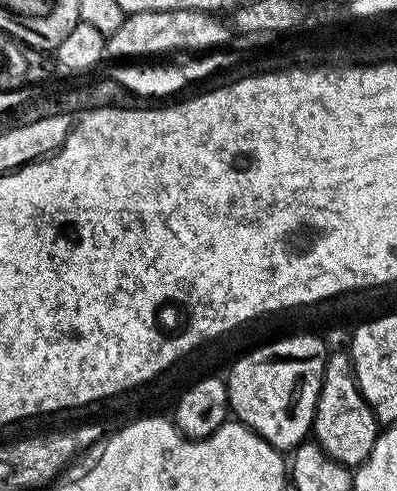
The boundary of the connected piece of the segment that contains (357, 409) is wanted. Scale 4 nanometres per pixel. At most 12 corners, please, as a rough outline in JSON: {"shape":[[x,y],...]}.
{"shape":[[332,352],[314,444],[337,463],[369,459],[380,423],[350,352]]}

